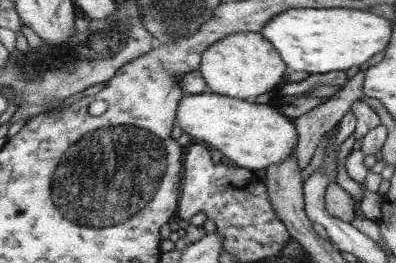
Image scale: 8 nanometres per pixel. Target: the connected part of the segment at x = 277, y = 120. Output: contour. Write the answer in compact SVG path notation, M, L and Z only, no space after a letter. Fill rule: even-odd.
M209 92L181 98L177 106L177 122L179 128L191 136L191 142L203 142L217 148L233 166L251 172L267 170L269 166L285 162L295 152L299 140L293 120L289 120L275 102L255 104Z

